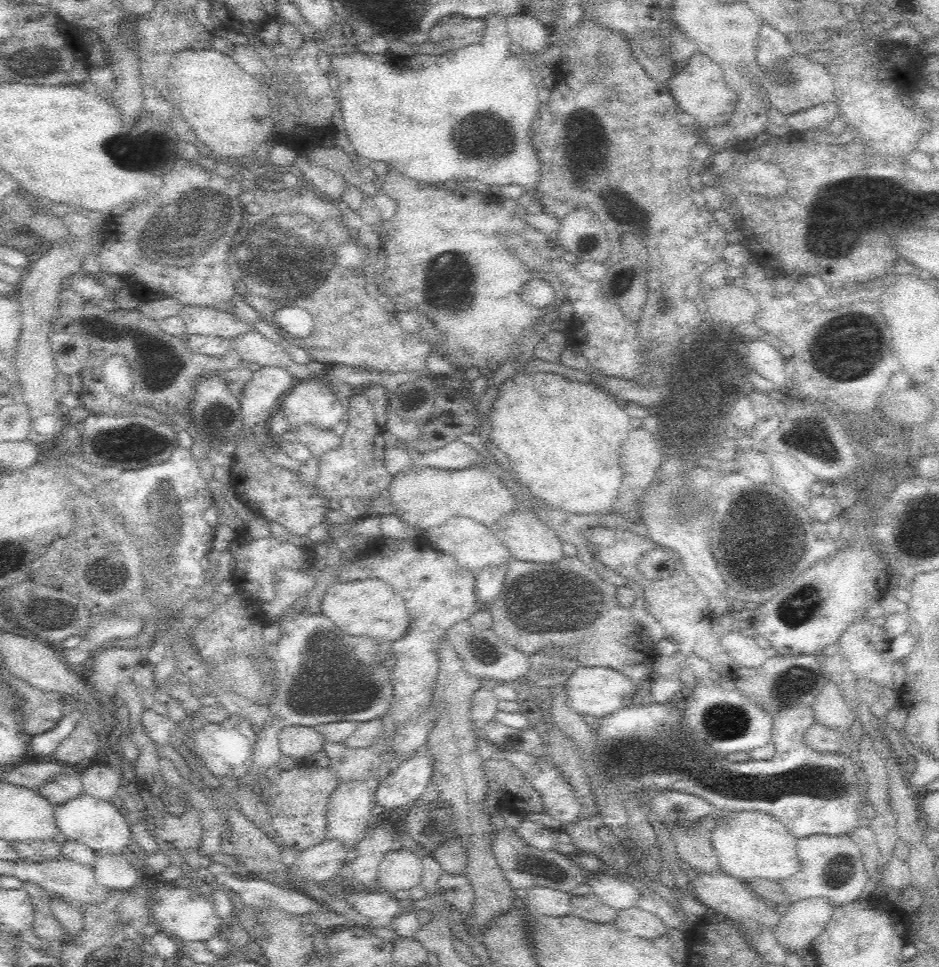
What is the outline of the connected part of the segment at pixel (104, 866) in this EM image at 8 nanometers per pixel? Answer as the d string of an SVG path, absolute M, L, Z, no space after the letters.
M125 852L96 854L96 864L93 867L93 875L98 884L107 886L110 890L121 890L123 892L132 888L139 879L135 863L130 863Z

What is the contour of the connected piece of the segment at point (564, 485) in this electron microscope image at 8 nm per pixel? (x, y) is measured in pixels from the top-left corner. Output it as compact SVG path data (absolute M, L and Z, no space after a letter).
M518 367L516 374L507 378L505 381L501 382L499 386L499 391L495 401L492 406L492 414L488 415L490 420L490 426L492 427L490 438L492 442L498 446L499 449L506 452L508 456L508 462L516 476L516 480L520 484L524 484L536 498L544 500L548 506L556 506L562 510L568 510L568 512L613 512L612 502L618 494L618 488L620 488L620 482L622 480L622 470L620 470L620 464L618 464L618 450L620 450L620 444L622 440L628 436L628 430L632 428L630 424L630 416L626 414L624 408L618 406L618 402L614 400L612 394L600 390L600 386L596 384L590 384L590 382L582 383L576 380L568 380L568 378L549 372L540 372L538 370L530 370L522 367Z

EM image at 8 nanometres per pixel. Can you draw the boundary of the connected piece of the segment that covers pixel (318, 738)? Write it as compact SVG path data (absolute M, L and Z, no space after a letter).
M286 726L279 733L281 754L292 758L304 758L323 750L325 737L316 727Z

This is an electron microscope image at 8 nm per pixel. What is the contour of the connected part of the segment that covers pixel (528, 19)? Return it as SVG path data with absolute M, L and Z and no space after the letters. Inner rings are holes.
M518 13L507 16L506 26L511 40L520 44L524 50L536 50L540 46L544 51L546 43L553 40L551 29L530 14Z

